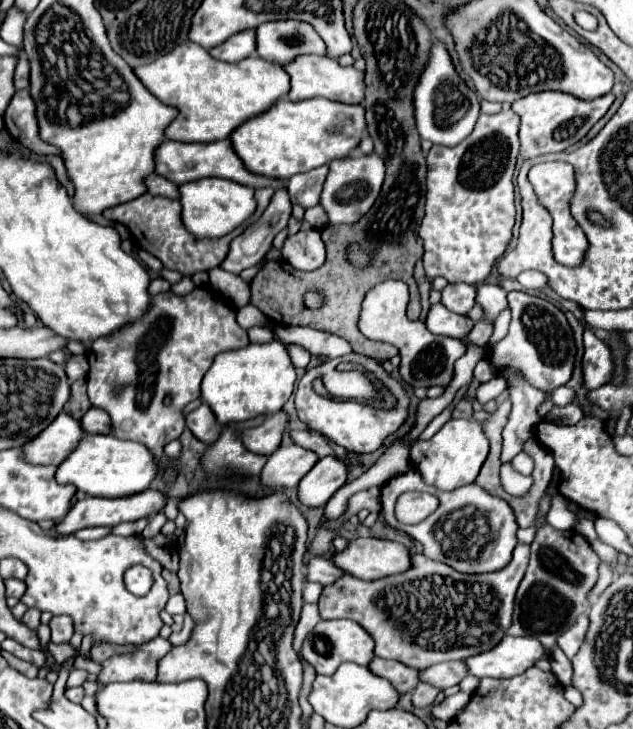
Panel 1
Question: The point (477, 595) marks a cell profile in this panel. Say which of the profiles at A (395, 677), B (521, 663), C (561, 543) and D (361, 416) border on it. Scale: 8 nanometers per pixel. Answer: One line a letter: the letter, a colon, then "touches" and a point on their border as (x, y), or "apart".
A: touches (398, 661)
B: touches (485, 651)
C: touches (517, 589)
D: apart

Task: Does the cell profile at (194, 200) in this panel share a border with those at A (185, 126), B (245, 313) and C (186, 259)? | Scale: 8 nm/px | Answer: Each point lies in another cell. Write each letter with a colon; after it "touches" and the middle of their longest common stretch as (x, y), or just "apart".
A: apart
B: apart
C: touches (188, 229)

